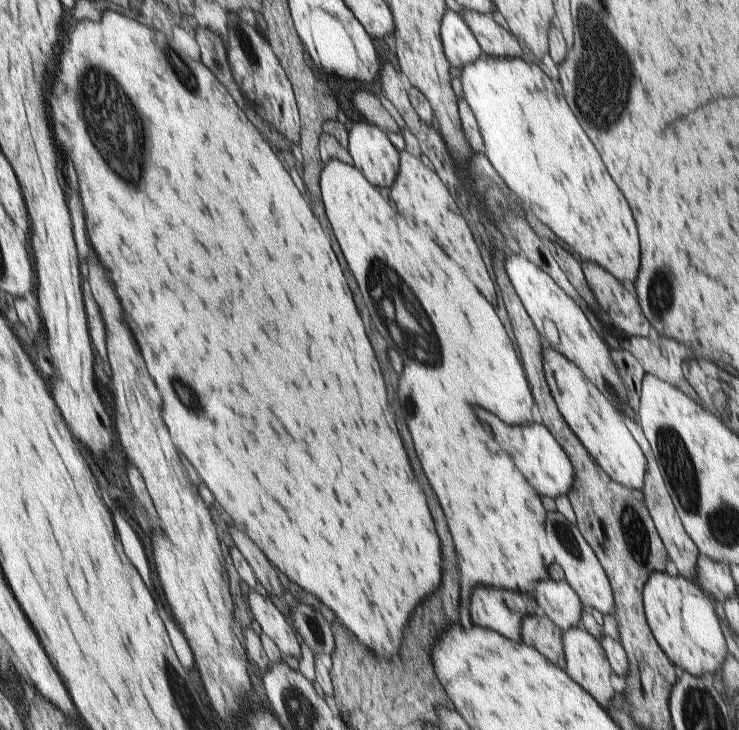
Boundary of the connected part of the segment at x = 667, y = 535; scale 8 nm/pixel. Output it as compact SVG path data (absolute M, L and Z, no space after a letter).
M622 413L621 415L624 424L626 424L630 431L630 434L632 434L634 440L636 440L638 446L642 449L644 456L646 456L647 468L644 475L644 488L642 493L644 494L644 498L646 498L646 506L648 506L651 517L654 519L655 526L658 528L660 538L663 539L667 545L669 559L676 565L680 576L683 576L686 580L694 581L696 580L697 562L700 555L698 547L694 544L694 542L692 542L692 538L688 536L686 530L684 530L684 526L678 516L678 512L676 512L676 507L674 506L668 489L666 488L661 466L658 462L656 462L654 452L652 452L652 448L650 448L646 432L644 432L640 423L632 420L628 414Z

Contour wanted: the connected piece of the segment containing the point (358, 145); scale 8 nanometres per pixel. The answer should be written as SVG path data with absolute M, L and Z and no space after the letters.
M356 122L350 133L350 148L355 167L359 167L363 174L376 188L390 188L396 184L398 172L398 150L390 139L390 135L372 126L369 122Z

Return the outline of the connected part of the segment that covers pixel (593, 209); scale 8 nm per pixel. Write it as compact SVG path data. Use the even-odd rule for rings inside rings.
M487 56L461 69L464 98L478 122L484 154L523 207L534 212L534 216L572 247L581 259L606 266L620 282L634 280L642 266L642 246L634 212L630 212L624 194L610 178L595 143L566 104L560 78L552 78L540 62L526 62L525 59Z

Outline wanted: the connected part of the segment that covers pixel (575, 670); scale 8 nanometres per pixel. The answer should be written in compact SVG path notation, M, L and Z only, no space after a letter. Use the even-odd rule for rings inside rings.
M578 626L563 631L562 634L563 649L565 652L566 672L571 675L576 684L580 684L592 695L604 708L610 706L610 700L613 700L614 688L610 680L610 664L604 654L604 648L600 642L594 638L584 627Z

